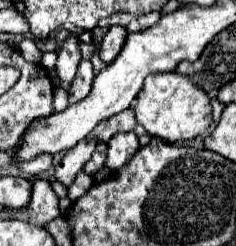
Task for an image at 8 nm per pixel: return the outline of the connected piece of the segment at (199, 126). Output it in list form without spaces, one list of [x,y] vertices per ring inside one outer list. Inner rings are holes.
[[[177,73],[149,75],[149,79],[145,79],[143,91],[135,99],[133,111],[135,111],[137,123],[149,135],[159,137],[167,143],[195,139],[199,133],[203,133],[211,125],[211,99],[209,99],[209,95],[203,89],[199,89],[195,83],[191,83],[189,77],[183,77]]]

